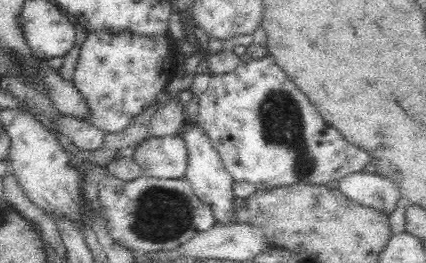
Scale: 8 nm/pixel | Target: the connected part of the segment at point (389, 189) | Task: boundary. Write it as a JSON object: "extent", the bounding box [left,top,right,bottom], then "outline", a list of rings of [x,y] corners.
{"extent":[338,171,402,218],"outline":[[[360,171],[338,181],[339,191],[352,201],[383,212],[387,218],[402,203],[400,187],[391,178]]]}

